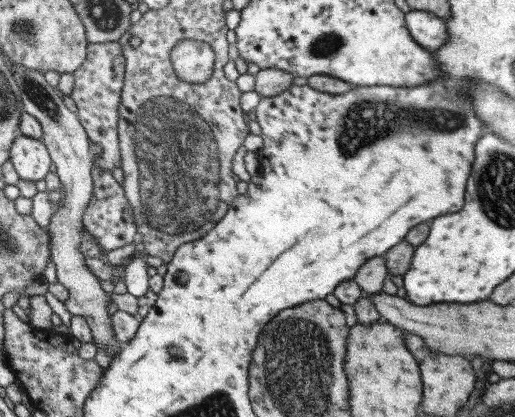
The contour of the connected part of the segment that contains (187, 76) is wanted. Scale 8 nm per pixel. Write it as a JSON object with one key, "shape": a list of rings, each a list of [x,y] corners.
{"shape":[[[182,40],[171,49],[171,64],[177,76],[190,83],[206,83],[213,76],[215,53],[212,46],[198,40]]]}

